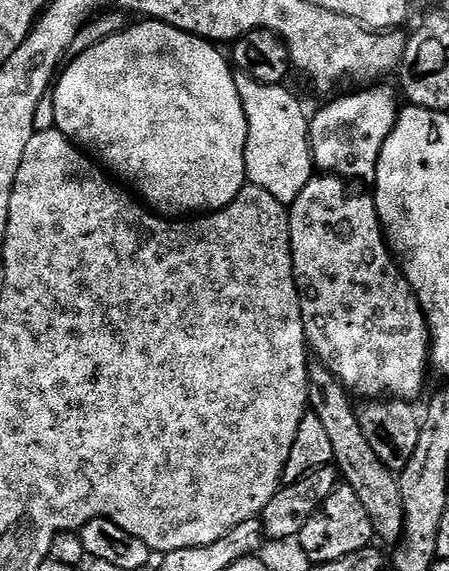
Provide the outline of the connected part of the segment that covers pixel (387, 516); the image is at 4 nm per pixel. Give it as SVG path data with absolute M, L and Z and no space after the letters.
M317 362L310 364L310 403L308 408L309 411L316 414L316 418L320 418L320 422L324 425L328 438L332 442L334 464L345 487L356 490L356 498L360 498L360 502L364 502L364 510L368 510L368 514L372 518L377 539L379 541L387 540L390 546L397 545L402 539L402 529L406 527L404 502L400 498L397 475L390 472L388 466L384 466L384 462L380 462L380 458L376 458L376 450L372 450L372 446L368 446L368 438L364 438L364 430L360 430L355 401L346 391L346 387L339 382L336 374L332 374L332 370L328 370L324 365Z

